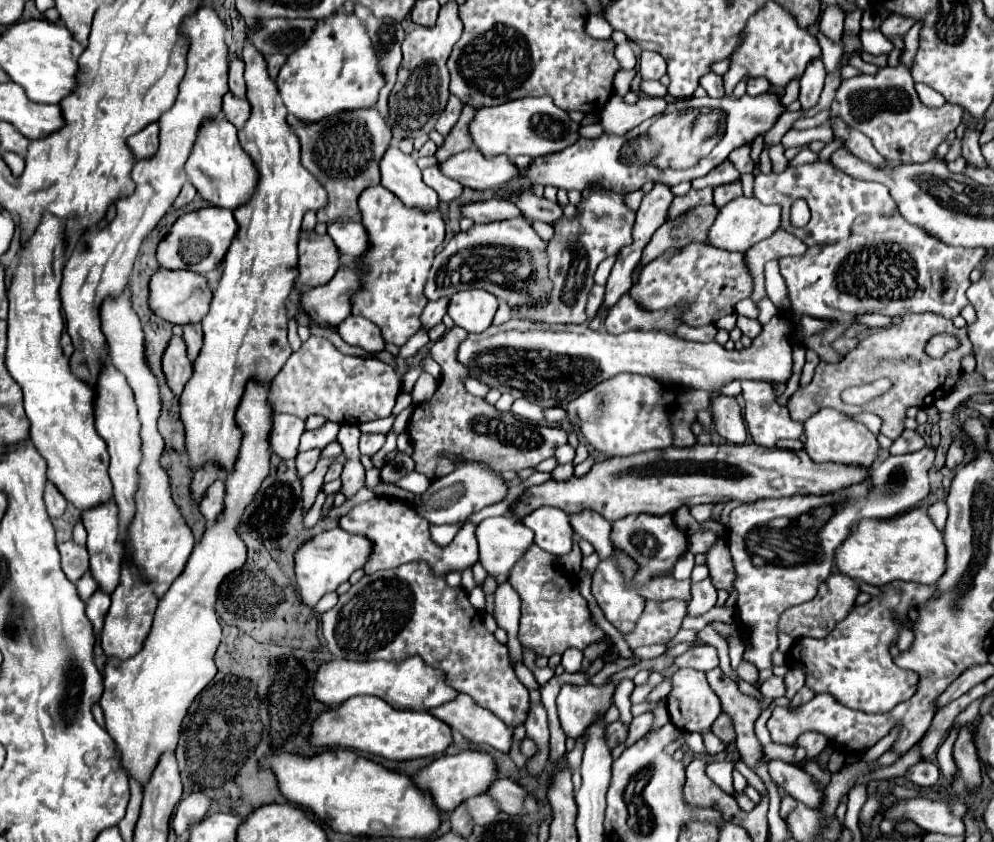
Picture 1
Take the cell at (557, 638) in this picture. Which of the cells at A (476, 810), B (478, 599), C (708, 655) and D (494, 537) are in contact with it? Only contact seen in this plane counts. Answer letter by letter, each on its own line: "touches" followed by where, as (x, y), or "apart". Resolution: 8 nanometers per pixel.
A: apart
B: apart
C: apart
D: touches (517, 561)

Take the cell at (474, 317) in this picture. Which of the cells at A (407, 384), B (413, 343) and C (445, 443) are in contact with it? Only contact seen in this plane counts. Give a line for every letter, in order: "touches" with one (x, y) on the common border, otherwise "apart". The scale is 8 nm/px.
A: apart
B: apart
C: touches (462, 328)

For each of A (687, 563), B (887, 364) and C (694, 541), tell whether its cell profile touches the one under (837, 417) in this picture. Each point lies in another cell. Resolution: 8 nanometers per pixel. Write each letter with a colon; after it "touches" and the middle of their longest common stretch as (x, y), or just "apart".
A: apart
B: touches (829, 407)
C: apart

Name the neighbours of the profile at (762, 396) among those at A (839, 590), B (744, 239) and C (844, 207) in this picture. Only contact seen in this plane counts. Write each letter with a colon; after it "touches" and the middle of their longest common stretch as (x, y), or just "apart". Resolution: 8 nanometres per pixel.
A: apart
B: apart
C: apart

